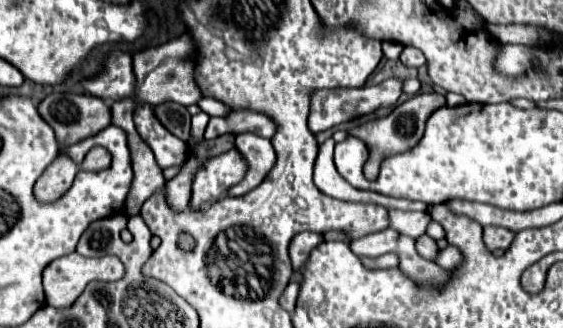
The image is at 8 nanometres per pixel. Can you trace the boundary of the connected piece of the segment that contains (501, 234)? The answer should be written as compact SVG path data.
M485 227L483 229L483 241L489 251L507 249L511 245L513 237L515 237L515 233L511 233L509 229L503 229L503 227Z

